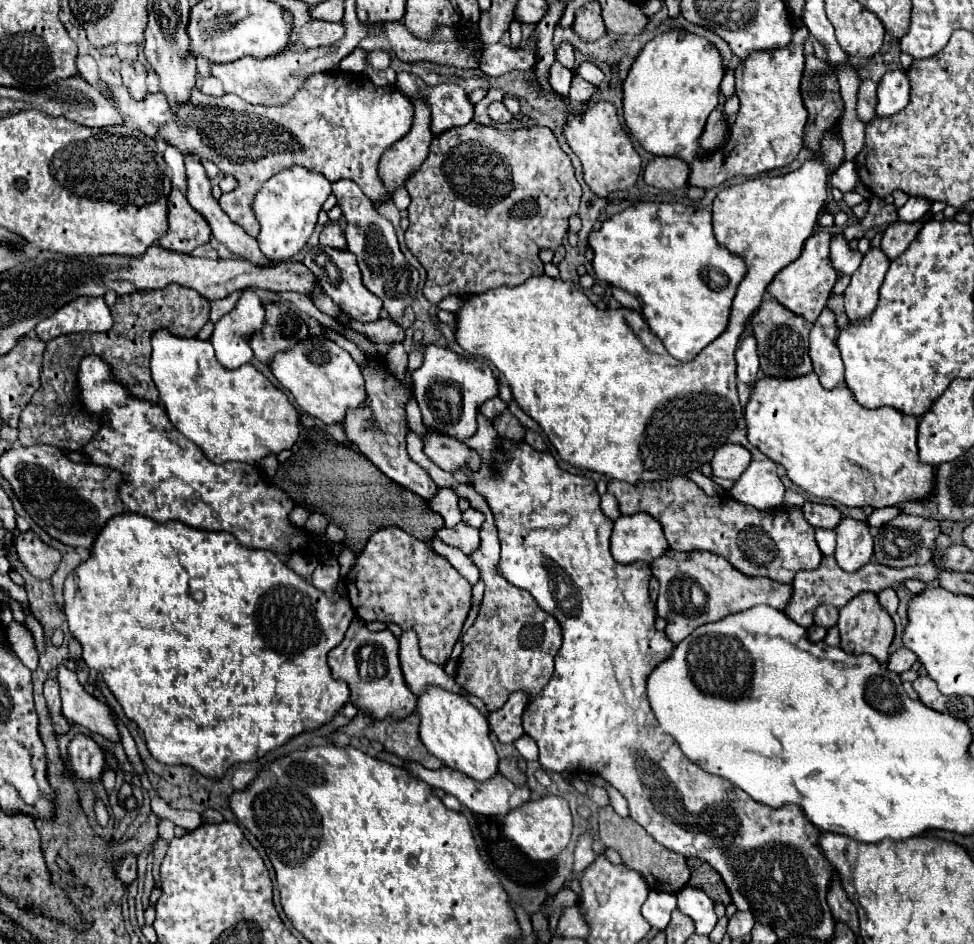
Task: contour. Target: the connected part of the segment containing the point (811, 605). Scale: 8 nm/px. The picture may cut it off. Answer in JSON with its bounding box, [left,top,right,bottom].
[786,556,938,628]

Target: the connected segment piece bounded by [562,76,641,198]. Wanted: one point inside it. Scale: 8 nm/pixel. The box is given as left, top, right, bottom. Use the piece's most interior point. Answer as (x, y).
(593, 131)

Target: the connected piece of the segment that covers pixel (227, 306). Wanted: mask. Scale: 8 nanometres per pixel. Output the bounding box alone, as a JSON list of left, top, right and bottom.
[210,291,242,324]

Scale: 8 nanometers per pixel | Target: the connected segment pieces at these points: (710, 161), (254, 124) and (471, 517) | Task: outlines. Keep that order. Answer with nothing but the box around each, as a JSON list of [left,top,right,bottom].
[[690,14,808,188],[108,74,414,236],[462,508,484,528]]

